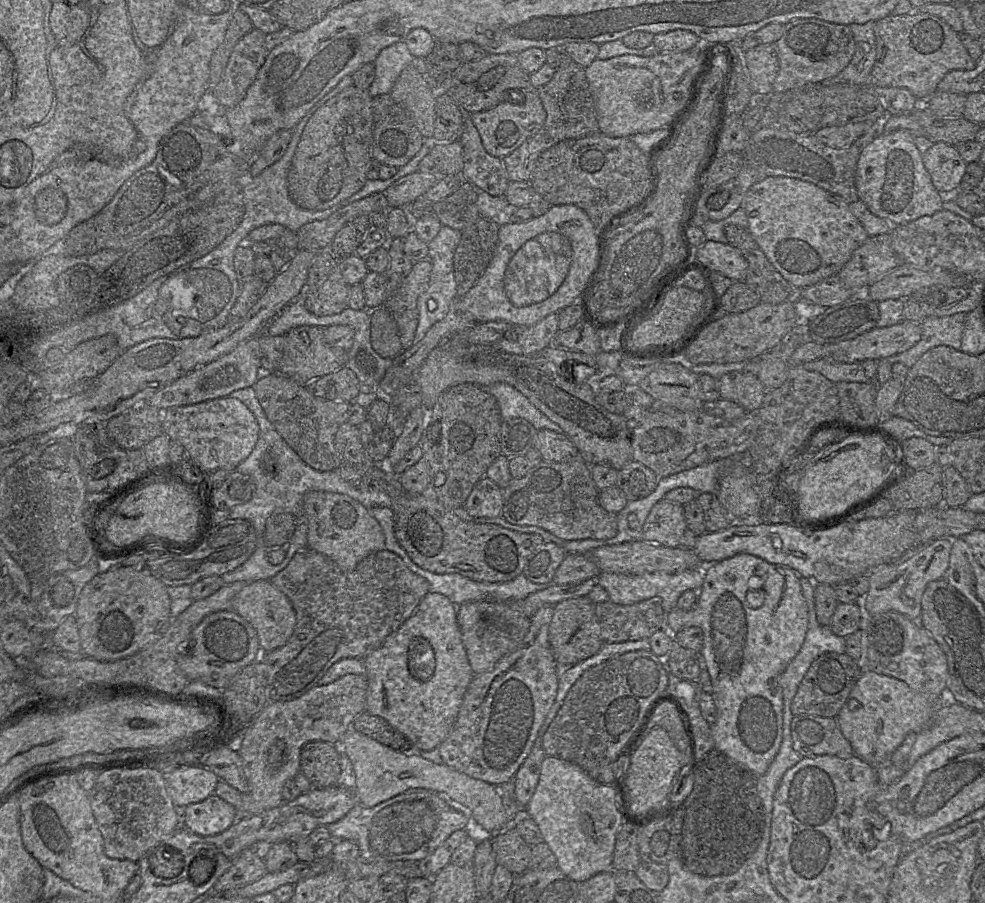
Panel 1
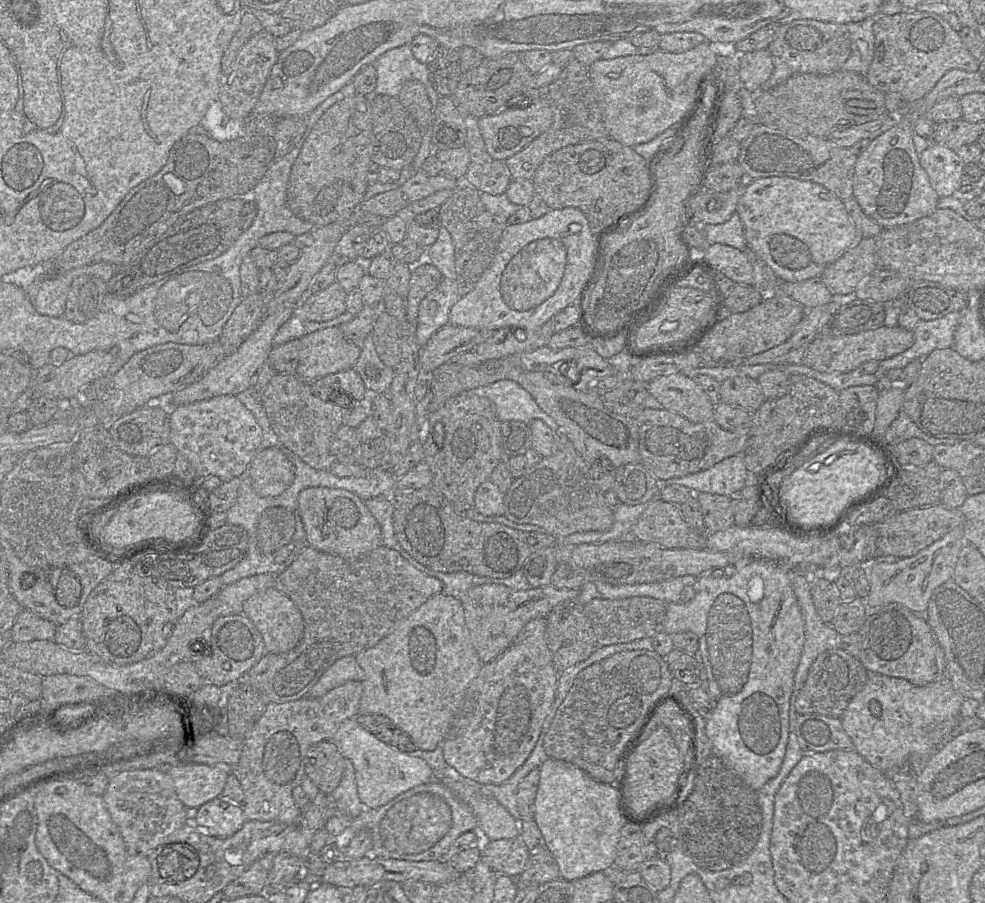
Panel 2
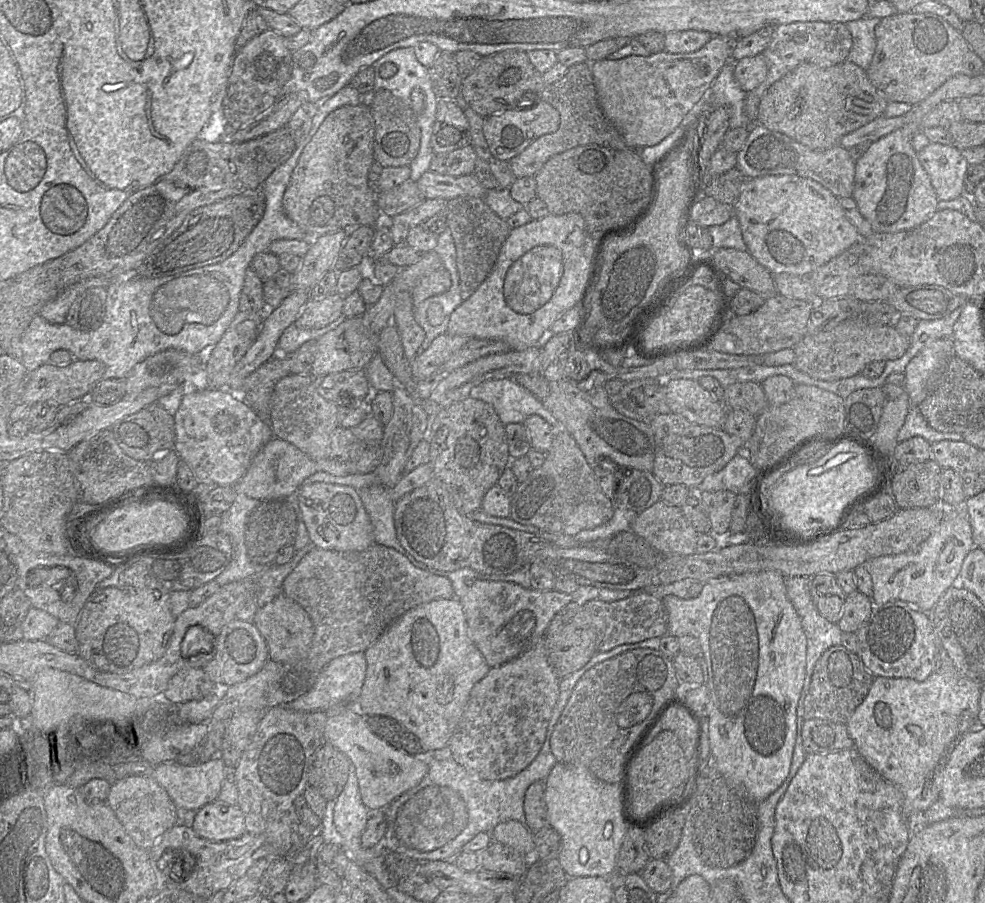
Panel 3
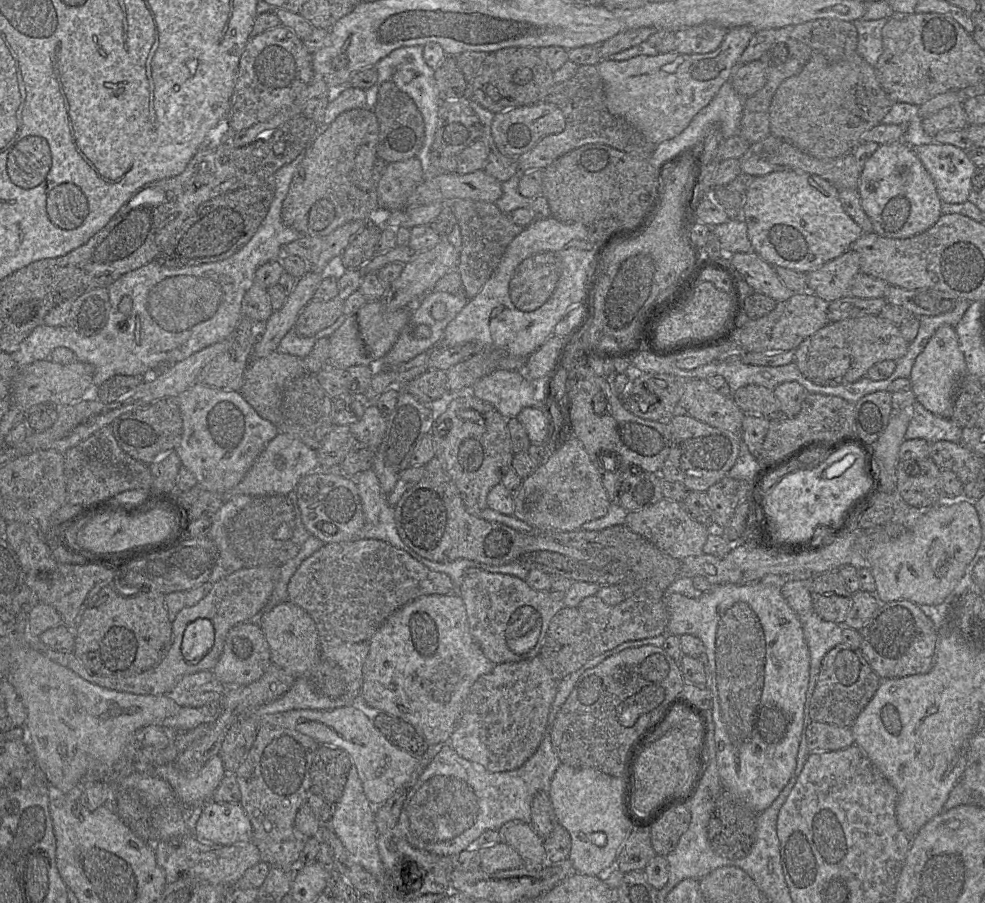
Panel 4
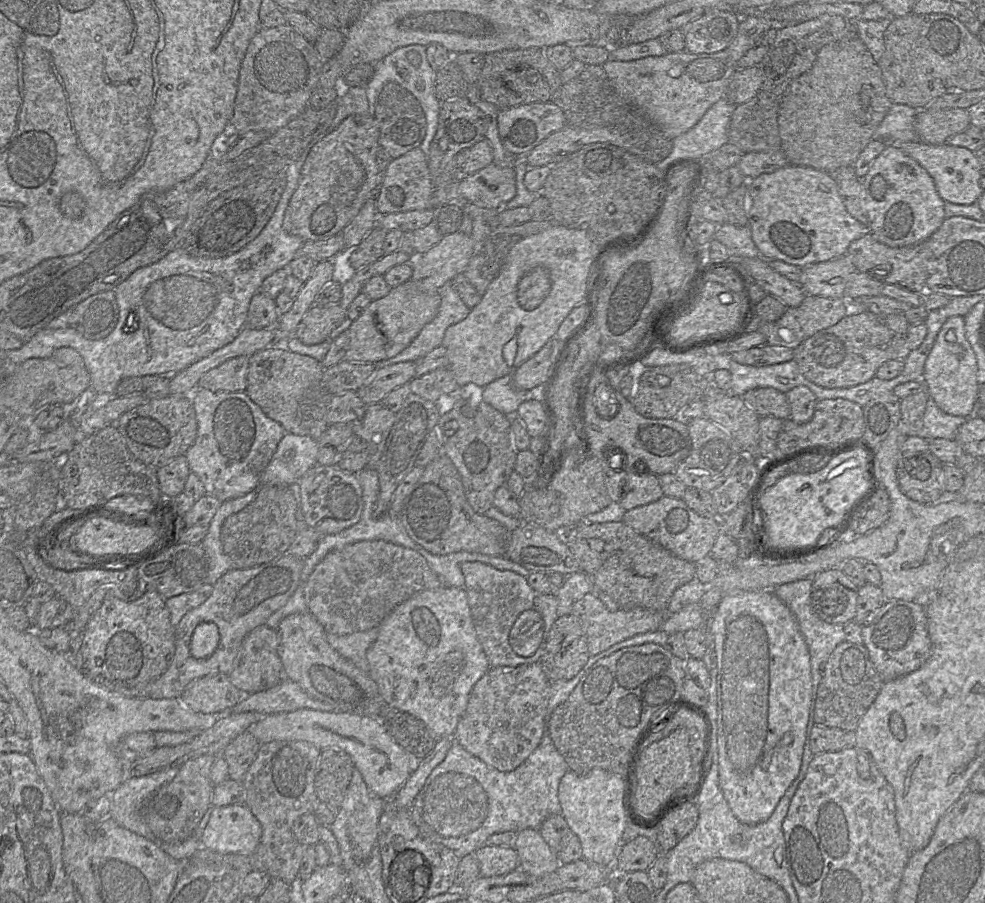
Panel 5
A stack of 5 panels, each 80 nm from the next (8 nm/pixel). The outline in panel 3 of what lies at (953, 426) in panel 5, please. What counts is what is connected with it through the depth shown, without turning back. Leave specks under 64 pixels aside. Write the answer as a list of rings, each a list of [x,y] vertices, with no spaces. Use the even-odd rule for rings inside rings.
[[[912,406],[903,426],[898,432],[897,442],[900,443],[915,436],[921,436],[931,444],[942,440],[963,440],[962,434],[944,433],[933,429],[921,414],[918,406]]]

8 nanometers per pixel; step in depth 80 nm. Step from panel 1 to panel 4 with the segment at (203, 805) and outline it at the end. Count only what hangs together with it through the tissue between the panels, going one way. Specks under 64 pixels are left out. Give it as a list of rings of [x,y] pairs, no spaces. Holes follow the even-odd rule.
[[[208,801],[202,807],[194,836],[205,843],[233,845],[253,841],[253,829],[239,803]]]

